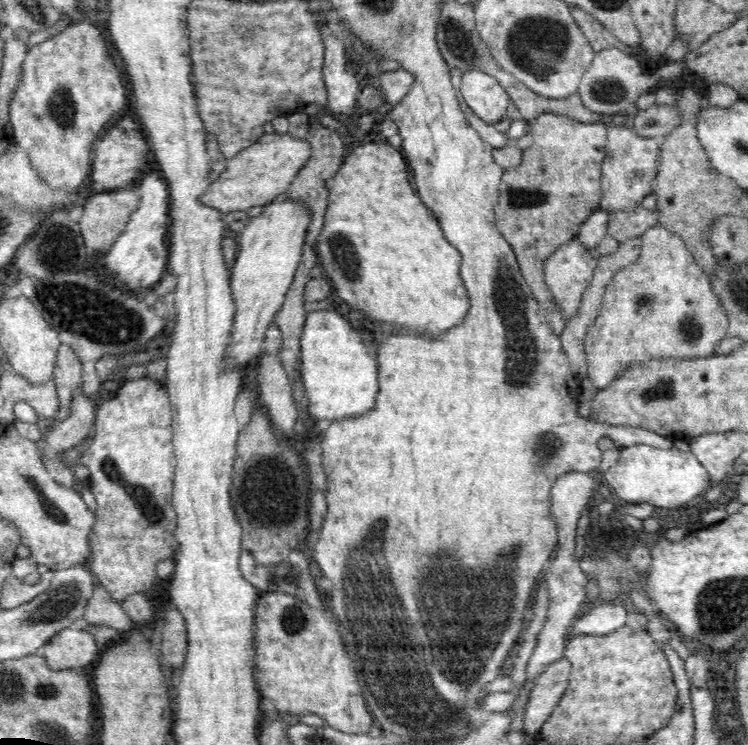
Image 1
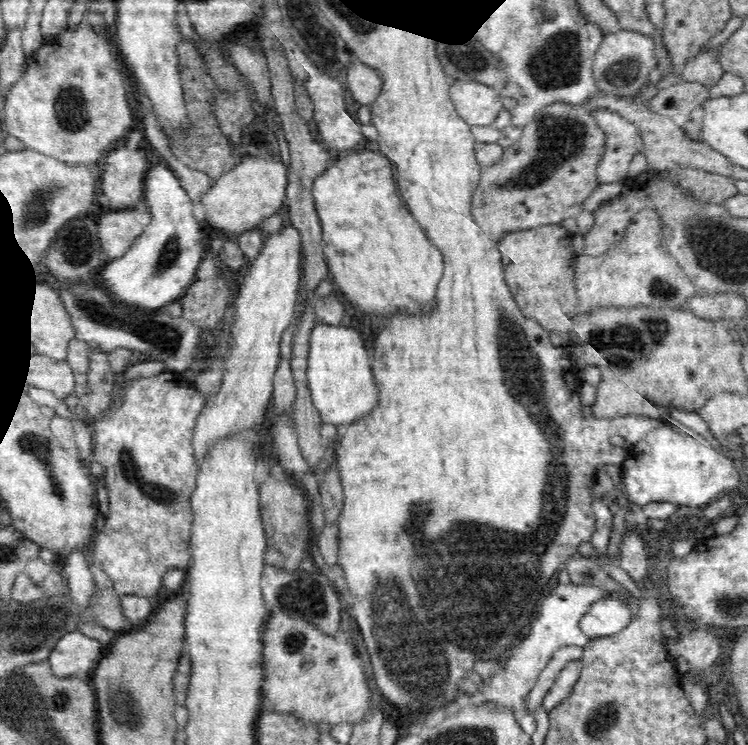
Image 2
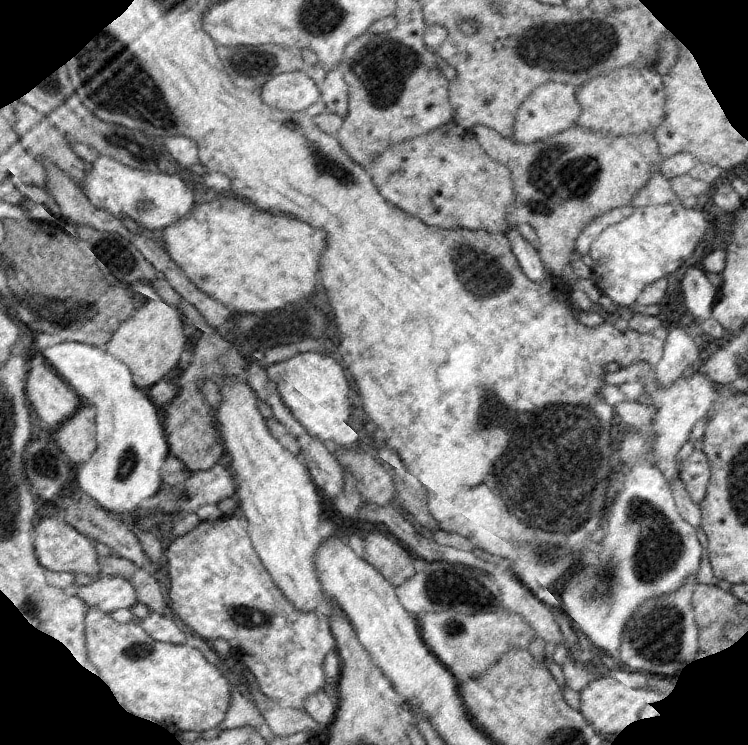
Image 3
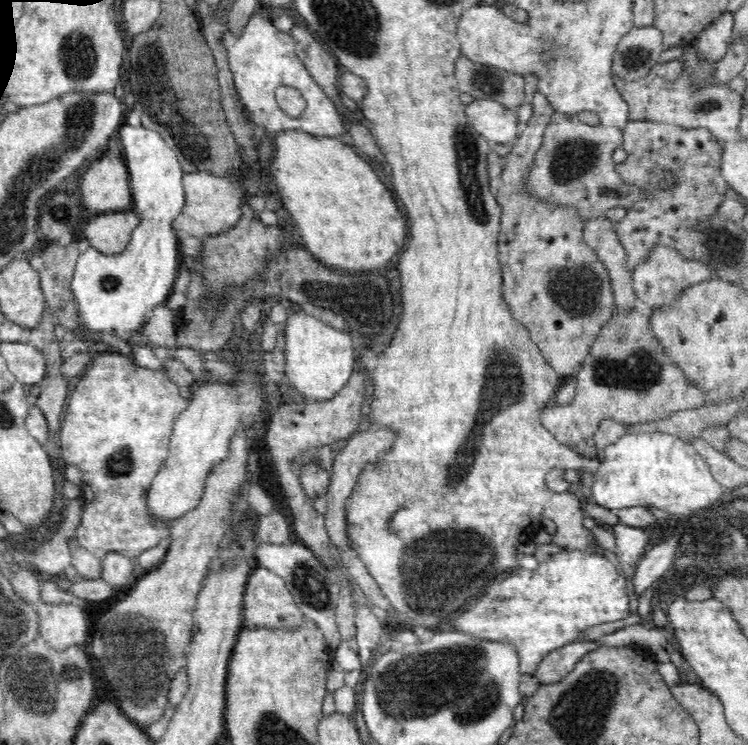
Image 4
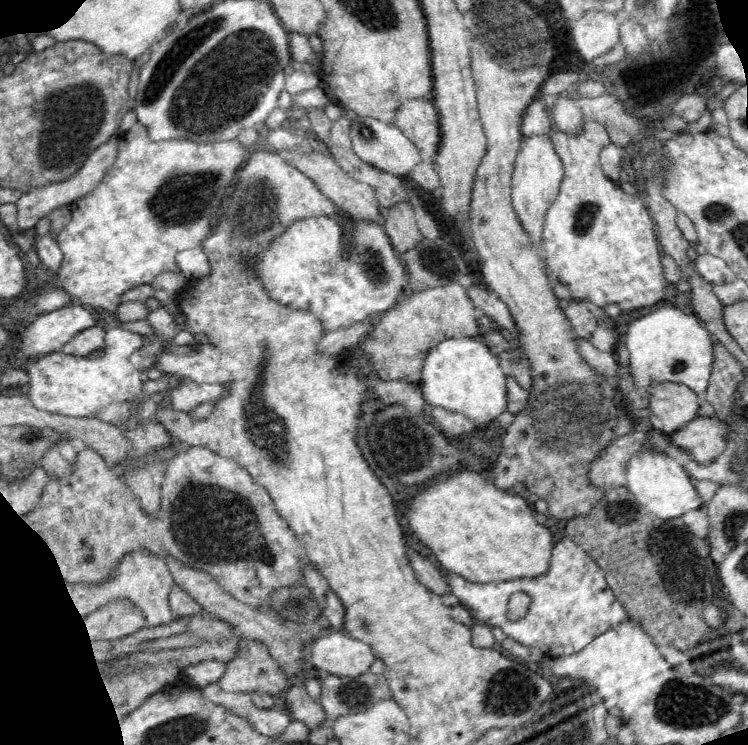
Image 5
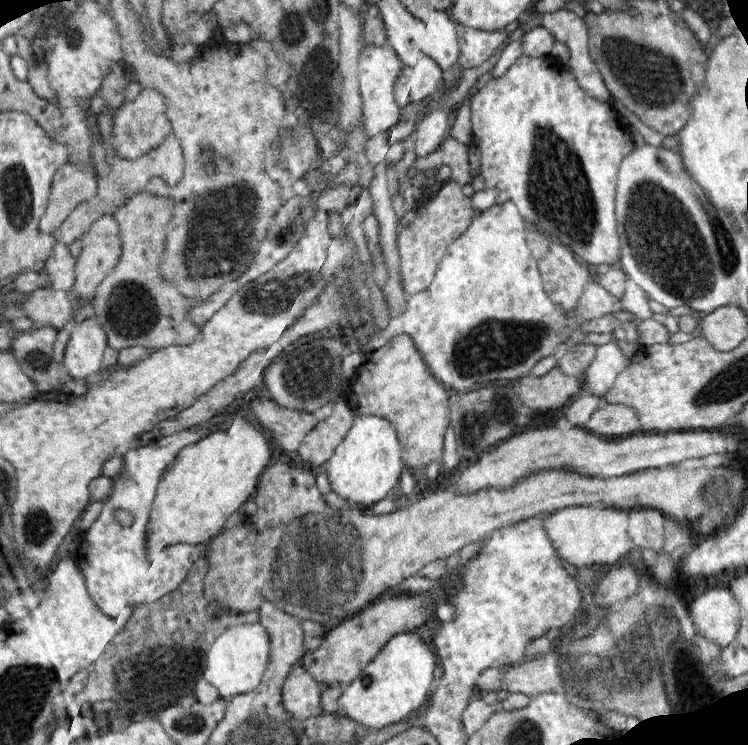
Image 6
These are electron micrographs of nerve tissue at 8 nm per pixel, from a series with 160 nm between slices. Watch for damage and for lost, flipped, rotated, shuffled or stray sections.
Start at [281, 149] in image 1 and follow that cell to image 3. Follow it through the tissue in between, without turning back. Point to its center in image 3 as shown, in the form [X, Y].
[149, 342]

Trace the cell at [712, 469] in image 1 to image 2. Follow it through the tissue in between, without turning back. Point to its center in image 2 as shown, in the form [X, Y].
[726, 414]

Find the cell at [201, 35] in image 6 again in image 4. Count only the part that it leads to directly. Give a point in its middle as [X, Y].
[679, 169]

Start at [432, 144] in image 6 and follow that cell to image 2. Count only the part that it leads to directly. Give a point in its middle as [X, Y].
[669, 467]

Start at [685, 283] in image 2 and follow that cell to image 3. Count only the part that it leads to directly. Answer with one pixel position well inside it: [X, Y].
[551, 108]

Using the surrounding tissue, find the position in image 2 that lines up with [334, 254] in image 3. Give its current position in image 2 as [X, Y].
[423, 277]

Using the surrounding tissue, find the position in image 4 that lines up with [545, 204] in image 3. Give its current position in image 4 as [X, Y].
[607, 372]

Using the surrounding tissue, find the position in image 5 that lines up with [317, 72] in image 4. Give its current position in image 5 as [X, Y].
[509, 635]

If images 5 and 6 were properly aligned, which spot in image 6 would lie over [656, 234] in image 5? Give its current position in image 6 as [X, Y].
[512, 658]

